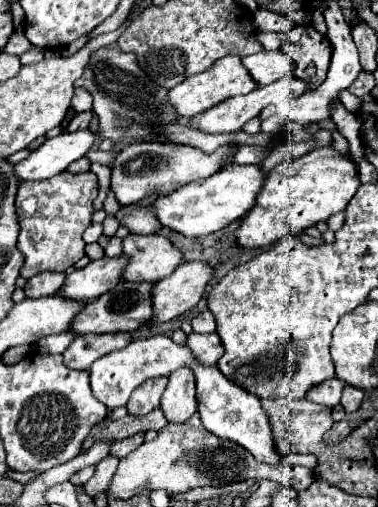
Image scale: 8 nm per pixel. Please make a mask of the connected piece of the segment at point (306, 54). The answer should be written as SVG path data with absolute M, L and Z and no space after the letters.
M294 25L288 33L288 41L282 45L282 51L292 57L296 65L296 77L300 77L302 81L306 81L304 69L310 63L316 65L316 75L308 77L308 91L312 91L316 85L320 85L320 81L324 81L330 65L330 45L312 25L310 33L308 27Z

